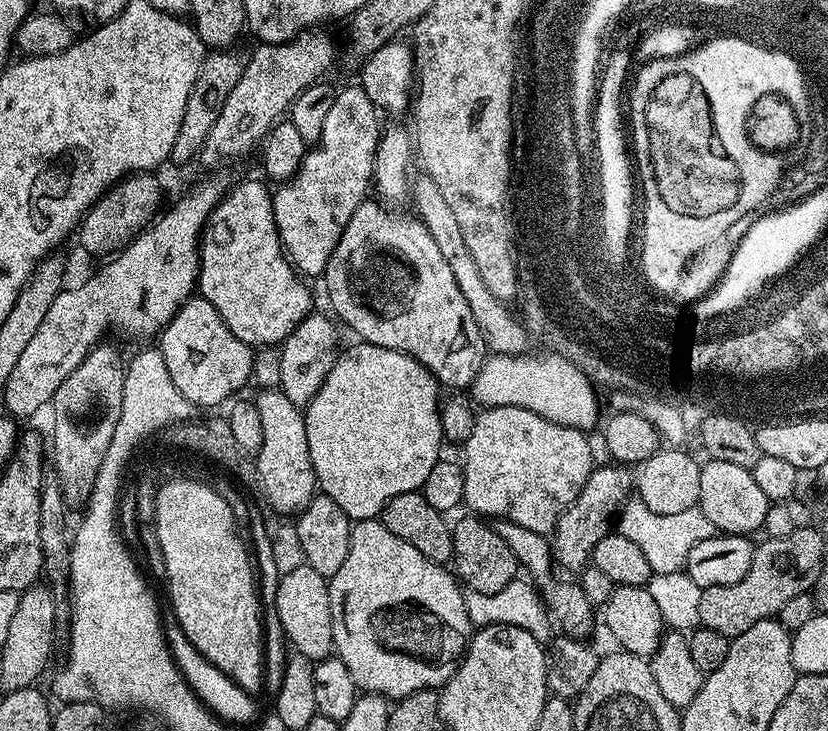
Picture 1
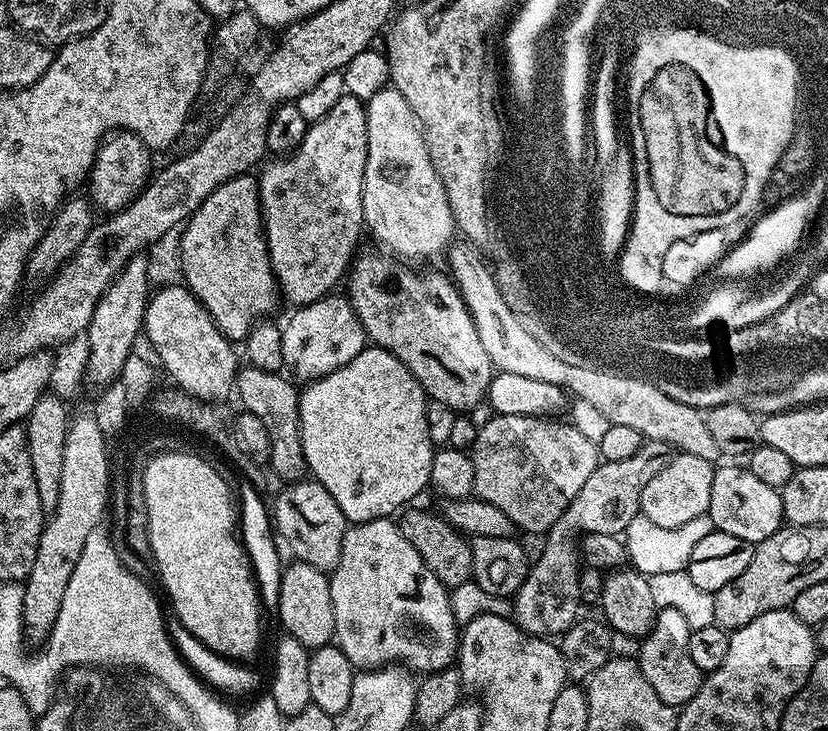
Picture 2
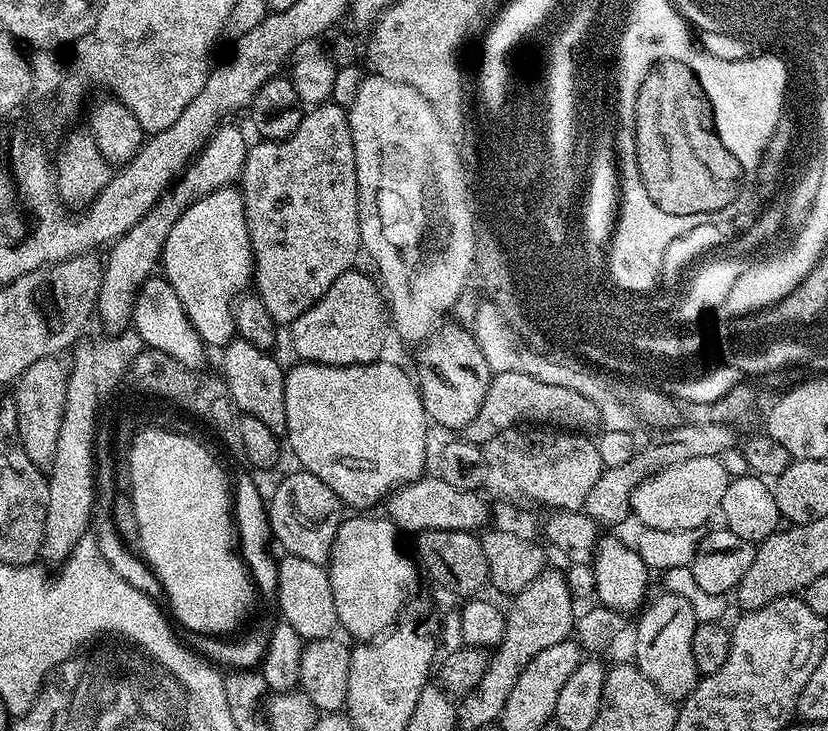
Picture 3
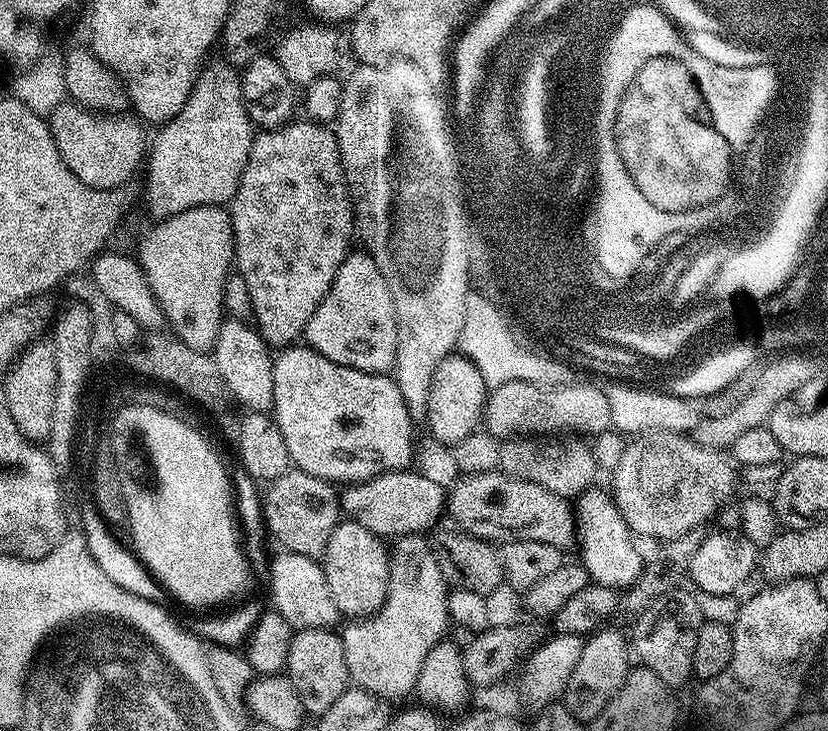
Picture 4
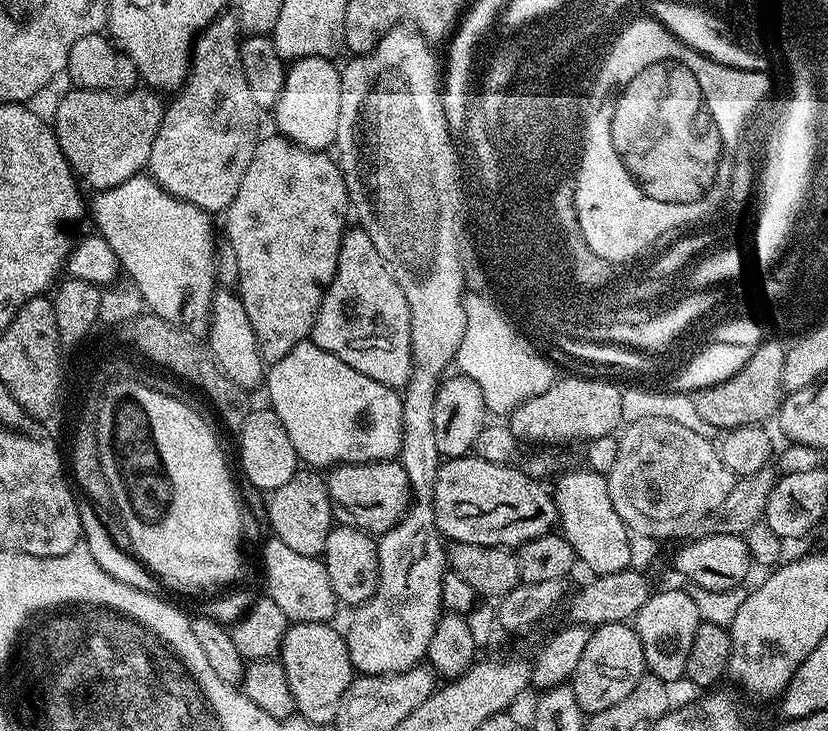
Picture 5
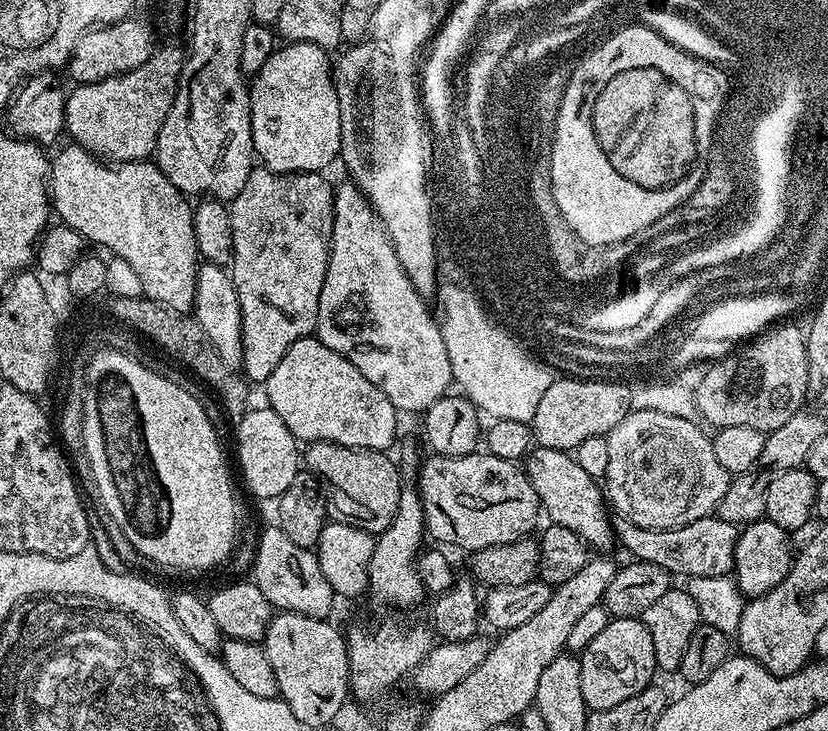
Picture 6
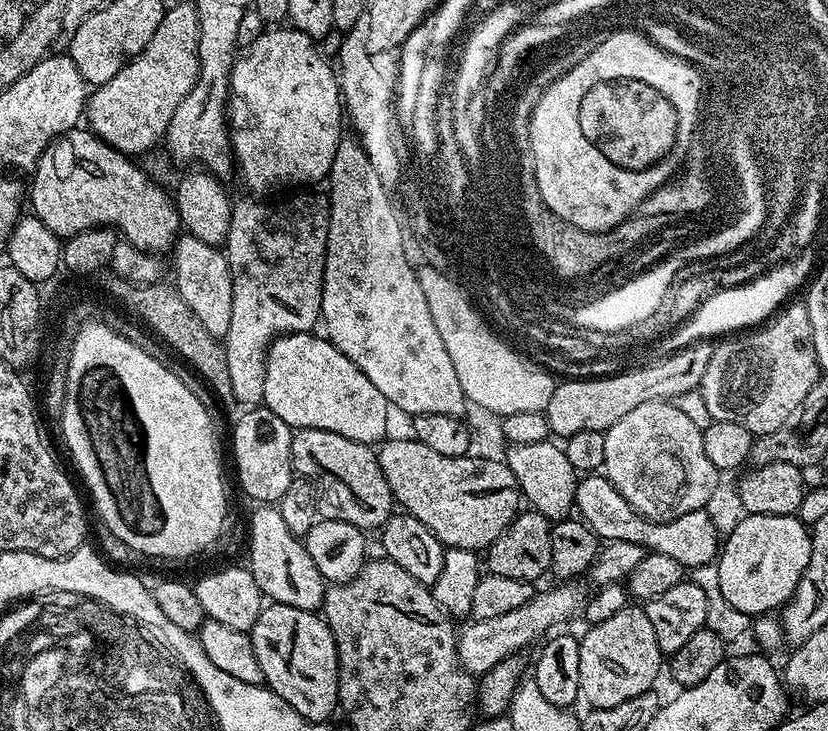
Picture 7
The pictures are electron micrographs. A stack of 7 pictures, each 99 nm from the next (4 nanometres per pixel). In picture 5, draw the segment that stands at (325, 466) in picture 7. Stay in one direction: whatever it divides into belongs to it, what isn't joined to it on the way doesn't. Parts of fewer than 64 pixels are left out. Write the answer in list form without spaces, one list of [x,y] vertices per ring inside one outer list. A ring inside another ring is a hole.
[[[399,459],[379,460],[369,464],[338,464],[327,473],[332,515],[345,528],[383,534],[404,519],[412,498],[406,470]]]

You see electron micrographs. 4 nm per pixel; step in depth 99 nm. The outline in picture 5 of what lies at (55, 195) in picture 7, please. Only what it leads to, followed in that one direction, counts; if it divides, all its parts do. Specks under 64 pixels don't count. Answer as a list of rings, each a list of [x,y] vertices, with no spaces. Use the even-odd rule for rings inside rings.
[[[151,175],[131,176],[113,188],[95,193],[90,200],[90,216],[96,223],[95,231],[114,250],[123,275],[136,285],[144,299],[145,309],[151,315],[162,318],[184,329],[191,336],[203,337],[208,330],[212,313],[212,296],[218,290],[216,282],[216,245],[218,237],[212,229],[213,217],[188,200],[179,200],[158,186]]]

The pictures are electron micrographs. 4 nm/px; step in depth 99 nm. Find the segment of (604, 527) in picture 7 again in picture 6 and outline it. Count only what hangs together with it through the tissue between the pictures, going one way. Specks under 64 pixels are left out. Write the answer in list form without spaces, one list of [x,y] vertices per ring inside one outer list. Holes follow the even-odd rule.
[[[718,515],[703,516],[698,522],[690,522],[686,526],[667,528],[666,530],[654,530],[634,526],[634,522],[617,519],[614,524],[614,536],[626,551],[629,557],[642,562],[654,562],[654,566],[662,566],[667,572],[676,578],[714,578],[715,576],[727,576],[736,566],[736,538],[738,535],[737,525],[723,521]]]

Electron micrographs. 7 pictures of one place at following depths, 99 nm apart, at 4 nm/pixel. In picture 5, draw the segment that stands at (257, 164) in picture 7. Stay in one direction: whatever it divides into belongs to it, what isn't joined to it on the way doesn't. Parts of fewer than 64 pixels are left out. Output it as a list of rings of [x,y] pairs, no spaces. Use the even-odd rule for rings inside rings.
[[[326,56],[295,61],[284,73],[284,88],[274,109],[275,131],[299,148],[308,148],[311,152],[323,152],[336,143],[341,69],[332,64],[335,63]]]

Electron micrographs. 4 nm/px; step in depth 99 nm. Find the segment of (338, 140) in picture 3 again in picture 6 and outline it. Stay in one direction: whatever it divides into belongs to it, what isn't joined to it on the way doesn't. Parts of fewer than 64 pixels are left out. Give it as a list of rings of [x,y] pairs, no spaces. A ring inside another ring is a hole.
[[[263,166],[253,167],[250,178],[246,178],[246,186],[238,190],[238,194],[230,201],[232,229],[234,230],[234,258],[230,265],[234,290],[238,290],[238,306],[242,306],[242,344],[244,346],[244,363],[242,372],[253,385],[267,385],[270,374],[282,362],[286,350],[294,346],[302,338],[313,335],[318,318],[318,298],[322,294],[322,282],[326,282],[328,255],[332,249],[332,223],[334,222],[335,195],[333,185],[324,181],[325,177],[318,172],[271,172]]]

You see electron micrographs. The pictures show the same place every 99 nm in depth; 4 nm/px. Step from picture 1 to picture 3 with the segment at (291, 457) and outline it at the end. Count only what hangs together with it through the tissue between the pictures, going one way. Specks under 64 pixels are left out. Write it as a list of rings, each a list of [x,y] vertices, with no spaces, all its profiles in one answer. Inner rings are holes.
[[[234,338],[222,350],[224,372],[222,379],[232,395],[232,402],[243,415],[258,418],[275,436],[283,437],[286,433],[286,386],[285,369],[275,360],[272,352],[258,350],[250,342]]]

